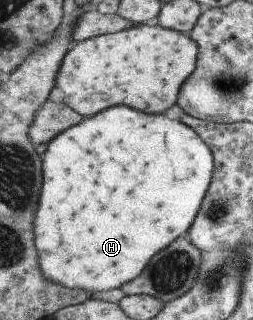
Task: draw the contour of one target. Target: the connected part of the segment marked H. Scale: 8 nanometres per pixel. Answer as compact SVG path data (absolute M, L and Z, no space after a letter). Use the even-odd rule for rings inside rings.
M126 106L86 117L56 136L42 158L44 190L34 226L42 272L52 282L93 294L132 282L158 252L192 229L216 170L211 147L181 118L148 116Z

